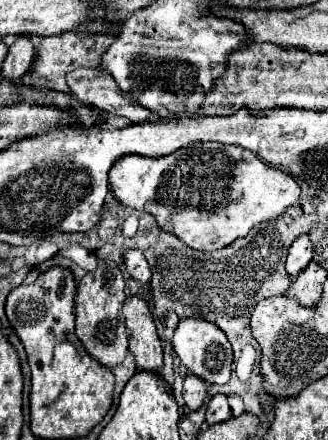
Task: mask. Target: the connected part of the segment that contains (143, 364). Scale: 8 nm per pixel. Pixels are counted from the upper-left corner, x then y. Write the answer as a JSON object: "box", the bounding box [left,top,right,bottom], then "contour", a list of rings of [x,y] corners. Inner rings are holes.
{"box":[123,295,163,371],"contour":[[[129,295],[123,305],[129,331],[129,349],[135,355],[139,371],[159,371],[163,365],[163,347],[157,335],[149,303],[143,295]]]}

